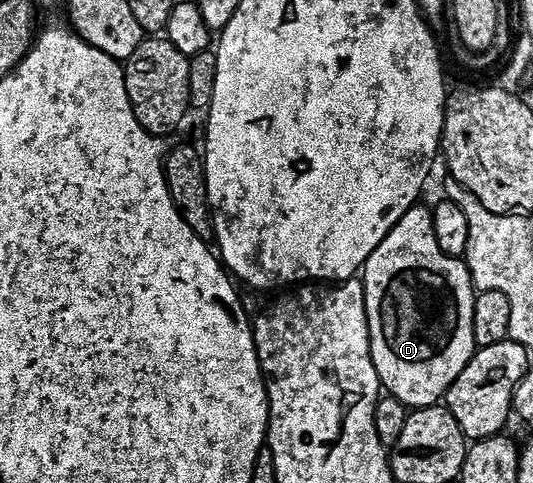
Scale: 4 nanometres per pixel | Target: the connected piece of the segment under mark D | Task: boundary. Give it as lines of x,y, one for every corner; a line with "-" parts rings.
430,206
410,207
399,218
397,225
385,233
381,245
369,253
361,268
361,278
373,369
377,369
380,388
409,409
436,406
477,350
473,341
473,301
477,287
471,282
471,274
462,258
441,253
441,245
437,245
437,237
433,237

